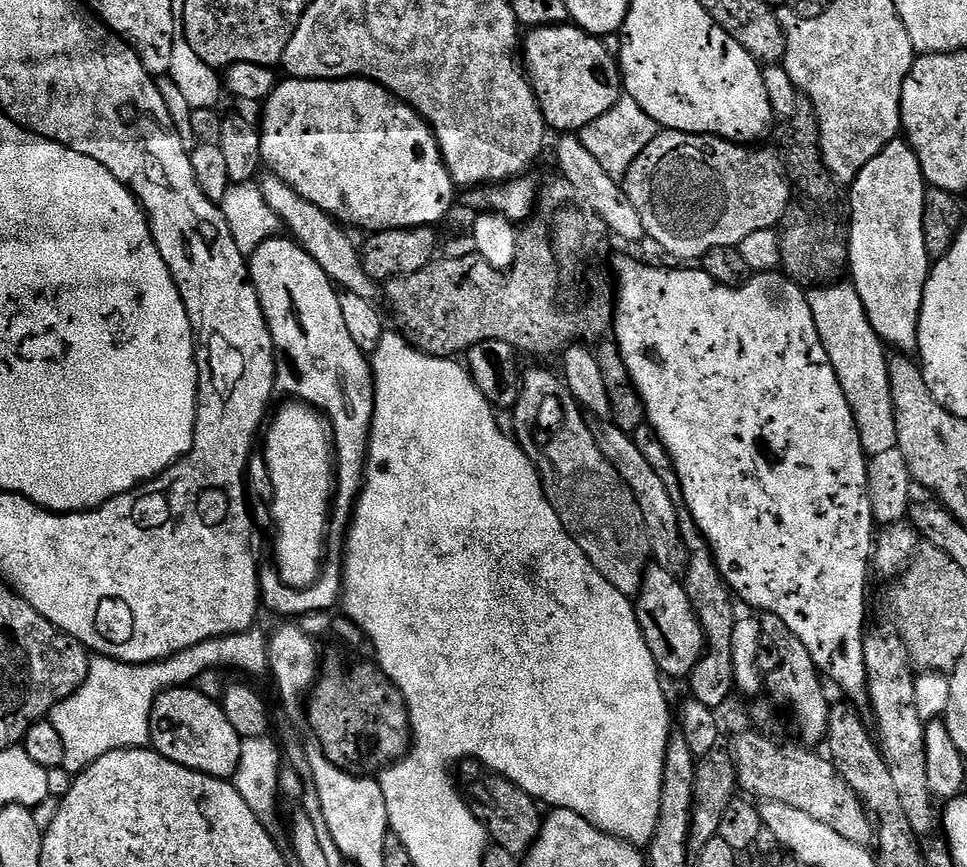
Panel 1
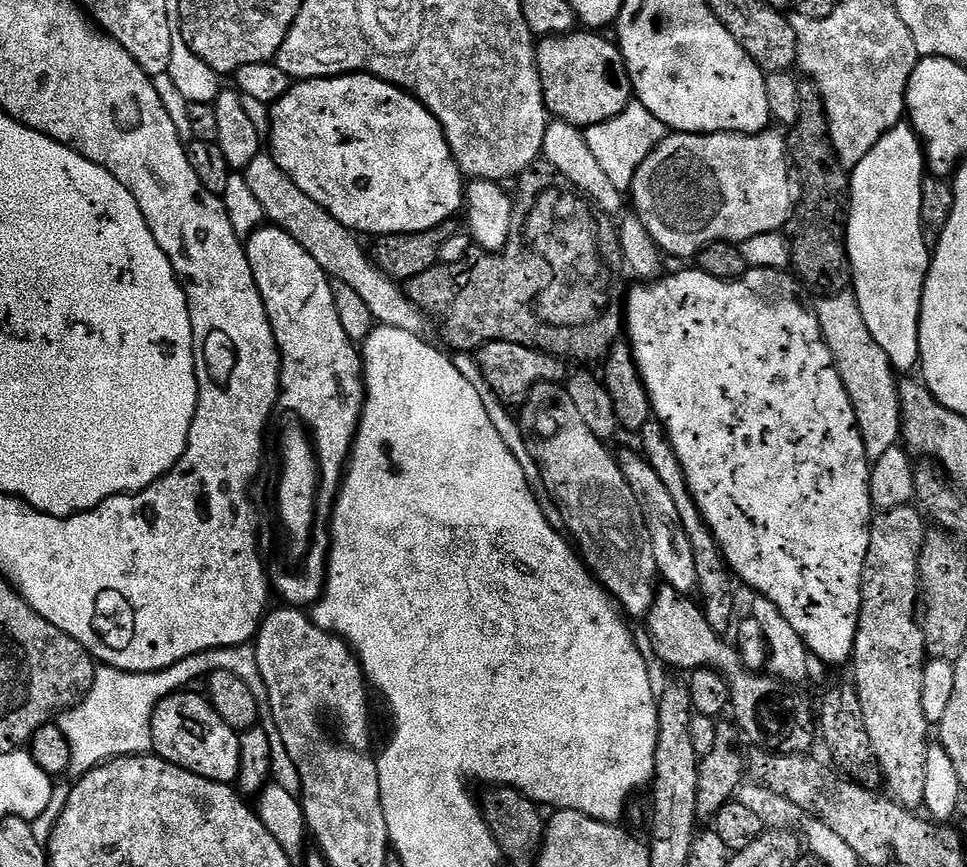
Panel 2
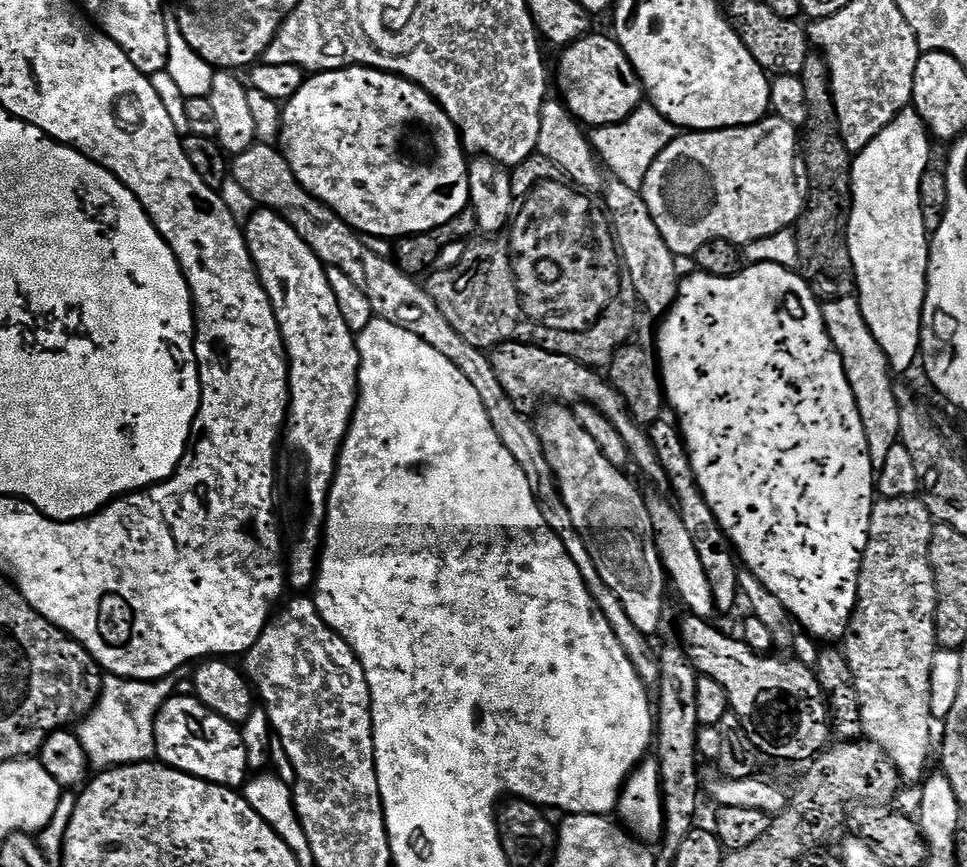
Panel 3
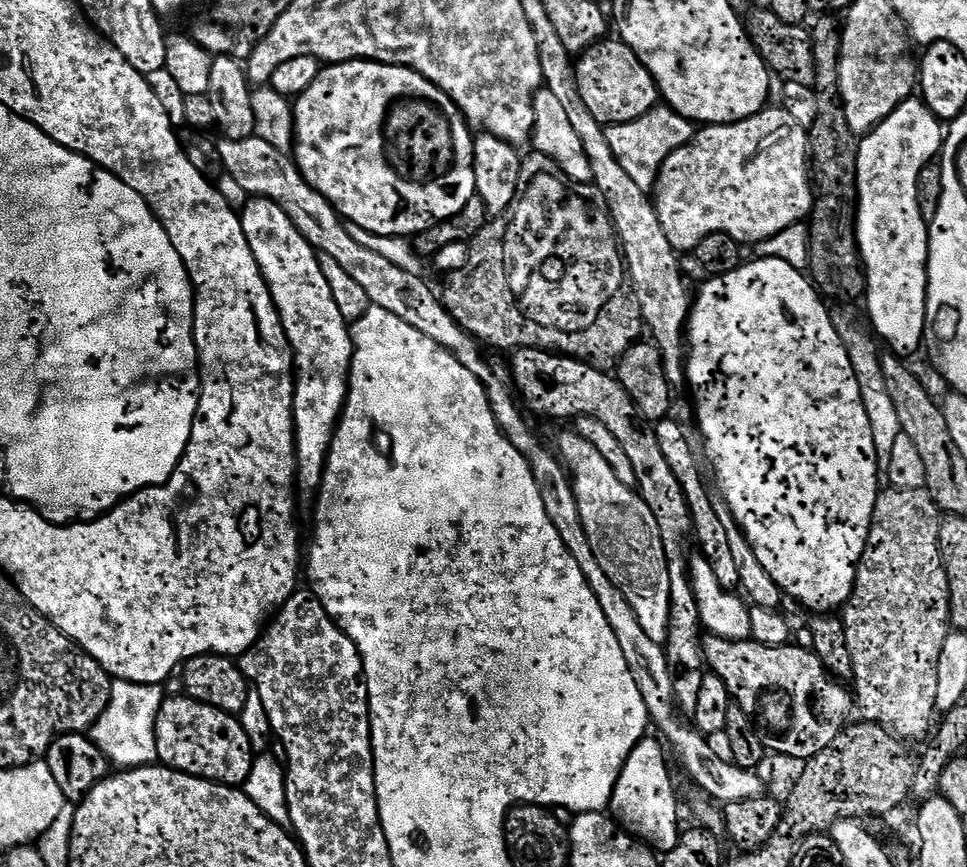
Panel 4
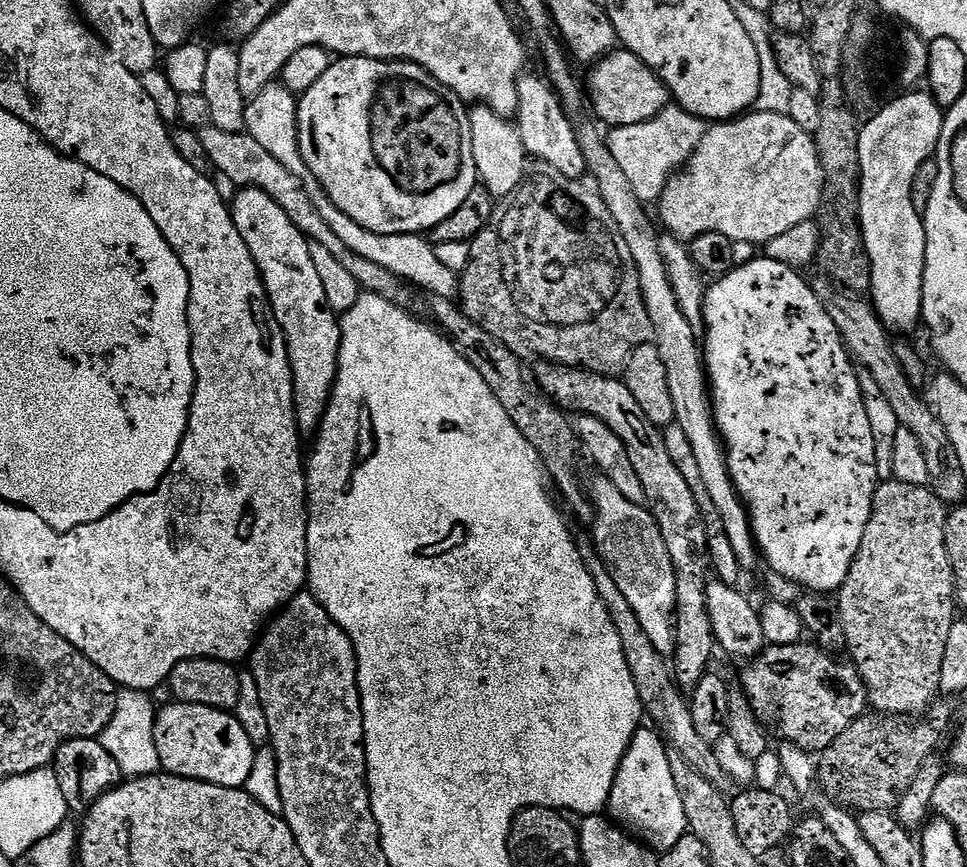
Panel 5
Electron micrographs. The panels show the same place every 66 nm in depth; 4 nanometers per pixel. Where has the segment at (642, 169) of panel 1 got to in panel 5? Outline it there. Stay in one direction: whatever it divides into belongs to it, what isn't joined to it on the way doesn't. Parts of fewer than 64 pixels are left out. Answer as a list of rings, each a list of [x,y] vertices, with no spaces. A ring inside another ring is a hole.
[[[749,111],[734,120],[716,122],[702,138],[698,150],[668,180],[658,201],[660,220],[677,240],[695,242],[698,234],[726,234],[733,244],[765,246],[798,223],[813,219],[824,197],[824,171],[816,153],[814,136],[802,130],[787,114]]]

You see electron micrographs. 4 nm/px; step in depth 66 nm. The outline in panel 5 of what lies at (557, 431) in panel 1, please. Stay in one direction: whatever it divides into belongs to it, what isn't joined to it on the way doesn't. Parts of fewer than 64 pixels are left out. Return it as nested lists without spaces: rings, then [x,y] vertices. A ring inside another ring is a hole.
[[[597,475],[590,485],[596,518],[590,525],[590,535],[610,578],[618,582],[618,590],[626,594],[626,602],[634,606],[646,638],[668,658],[676,651],[676,571],[670,562],[670,550],[662,542],[662,530],[643,504],[630,502],[604,476]]]

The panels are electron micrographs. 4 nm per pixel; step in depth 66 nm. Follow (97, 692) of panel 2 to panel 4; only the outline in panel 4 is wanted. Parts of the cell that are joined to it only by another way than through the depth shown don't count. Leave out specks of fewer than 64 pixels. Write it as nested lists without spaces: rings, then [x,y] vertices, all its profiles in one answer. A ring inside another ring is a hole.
[[[113,679],[110,702],[102,718],[98,718],[91,728],[90,735],[98,750],[102,750],[117,769],[142,768],[157,763],[156,719],[166,699],[164,690],[159,684],[135,684],[129,680]]]

